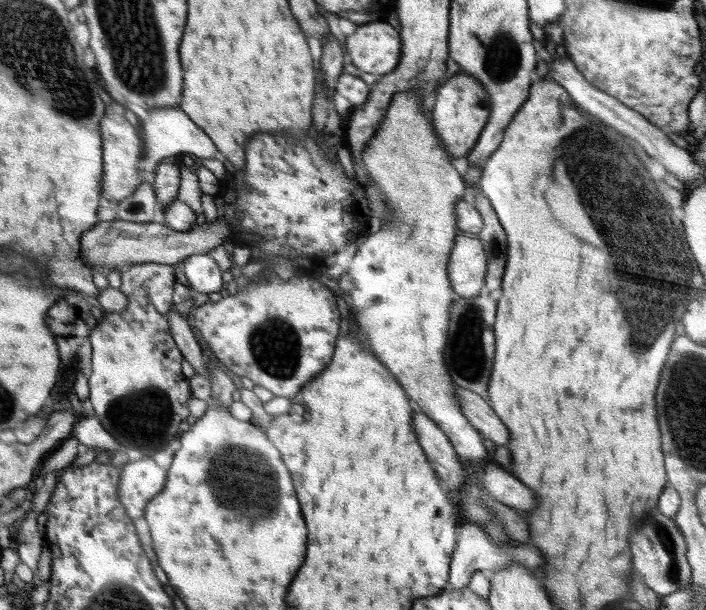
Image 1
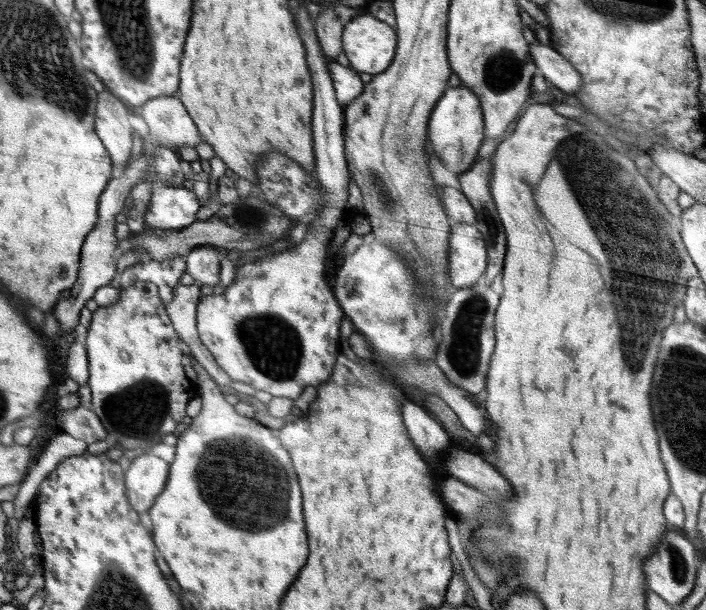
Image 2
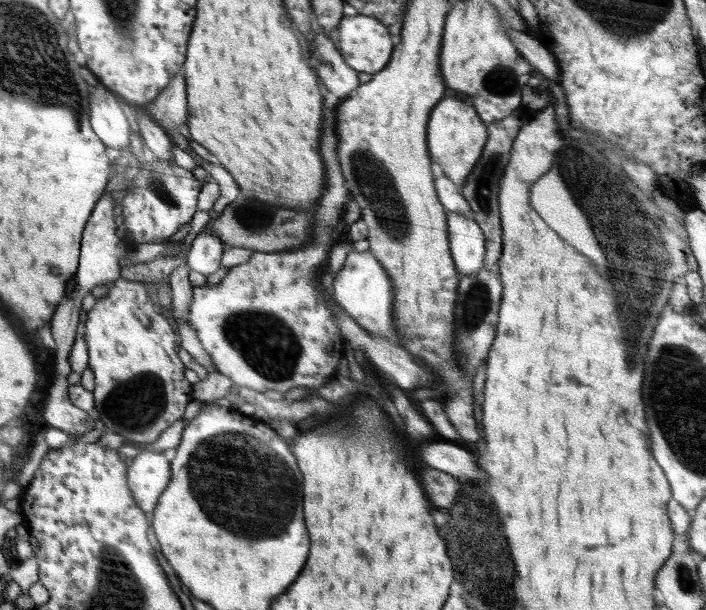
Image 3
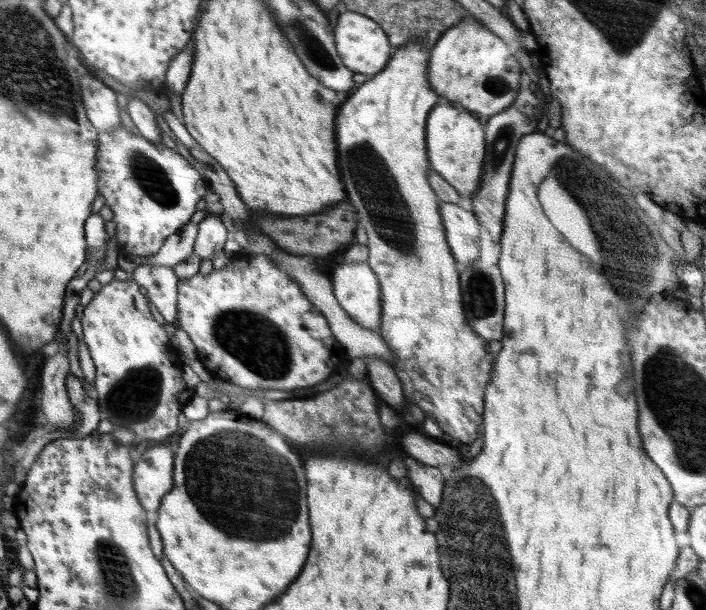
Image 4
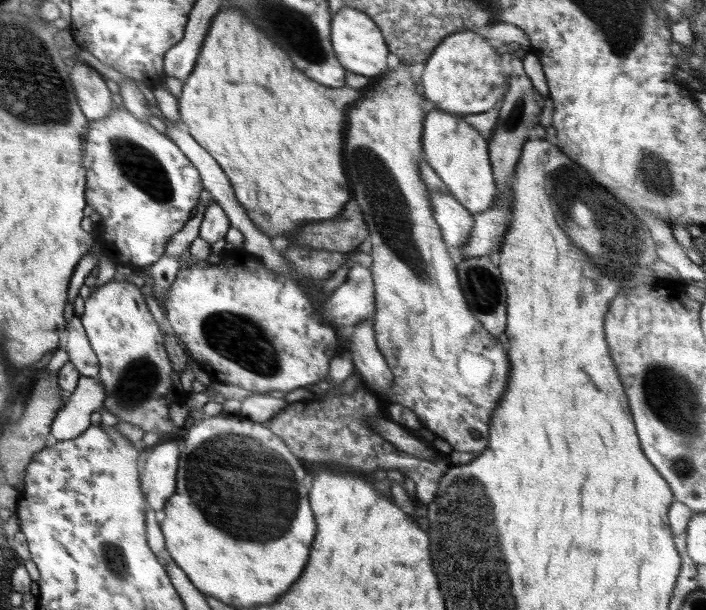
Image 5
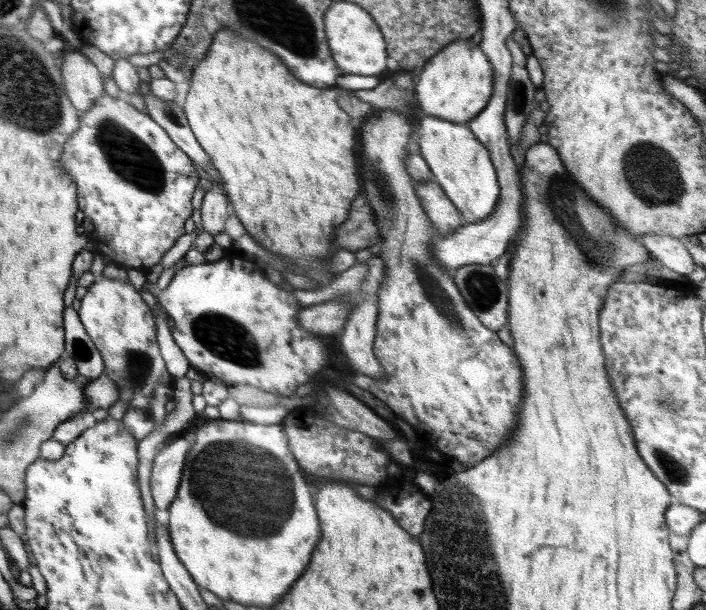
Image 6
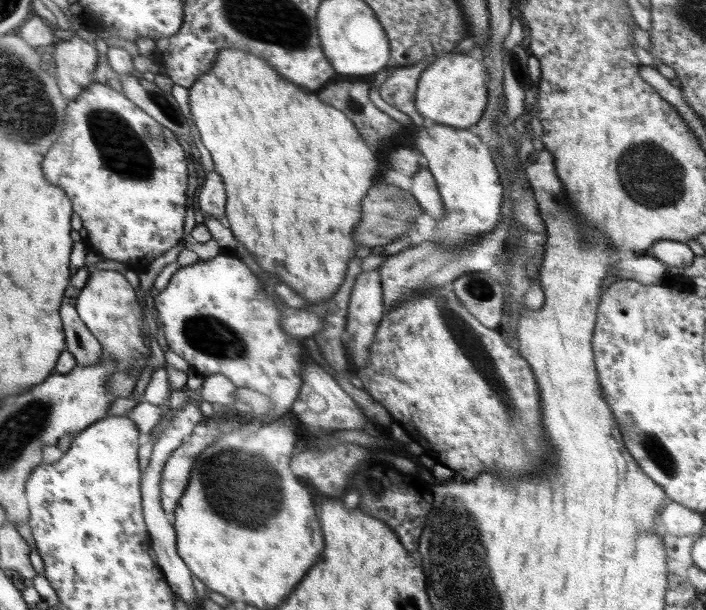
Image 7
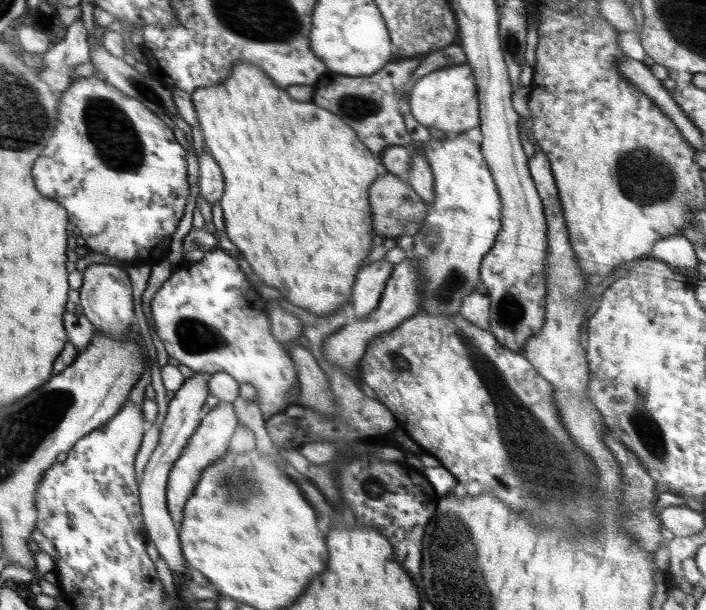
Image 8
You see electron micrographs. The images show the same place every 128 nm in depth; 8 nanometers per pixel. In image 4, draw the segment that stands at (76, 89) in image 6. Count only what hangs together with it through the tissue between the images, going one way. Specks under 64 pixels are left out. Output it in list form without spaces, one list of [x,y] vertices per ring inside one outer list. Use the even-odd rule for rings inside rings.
[[[82,76],[82,102],[88,120],[99,131],[111,131],[121,124],[116,92],[95,77]]]

